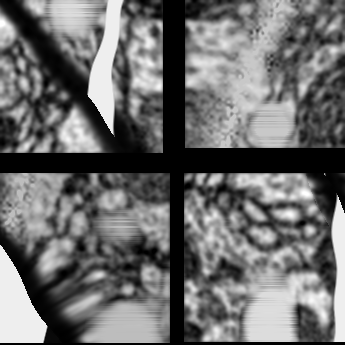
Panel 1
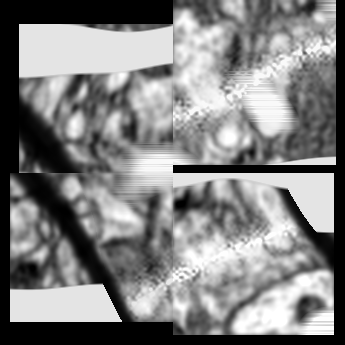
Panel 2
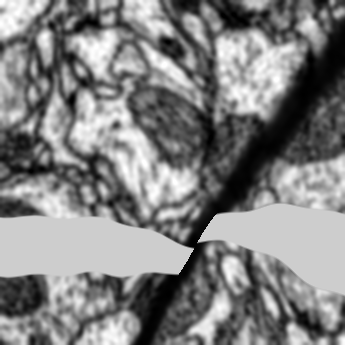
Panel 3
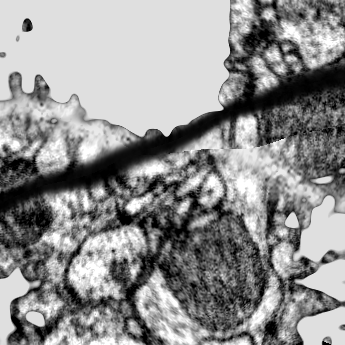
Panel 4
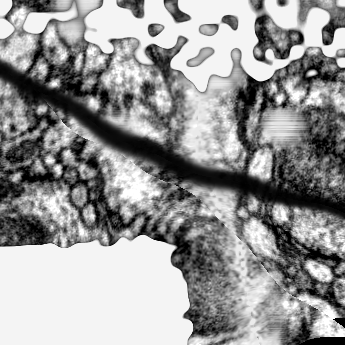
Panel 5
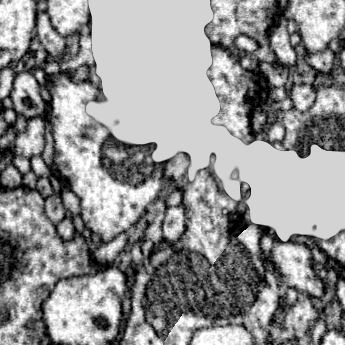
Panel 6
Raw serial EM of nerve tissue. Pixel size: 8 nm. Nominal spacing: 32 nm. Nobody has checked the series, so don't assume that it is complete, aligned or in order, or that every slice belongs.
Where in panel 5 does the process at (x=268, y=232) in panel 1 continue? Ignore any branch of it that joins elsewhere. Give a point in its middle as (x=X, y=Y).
(x=90, y=217)

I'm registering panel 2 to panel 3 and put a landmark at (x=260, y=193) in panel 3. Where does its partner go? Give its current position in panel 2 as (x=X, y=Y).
(x=114, y=109)

